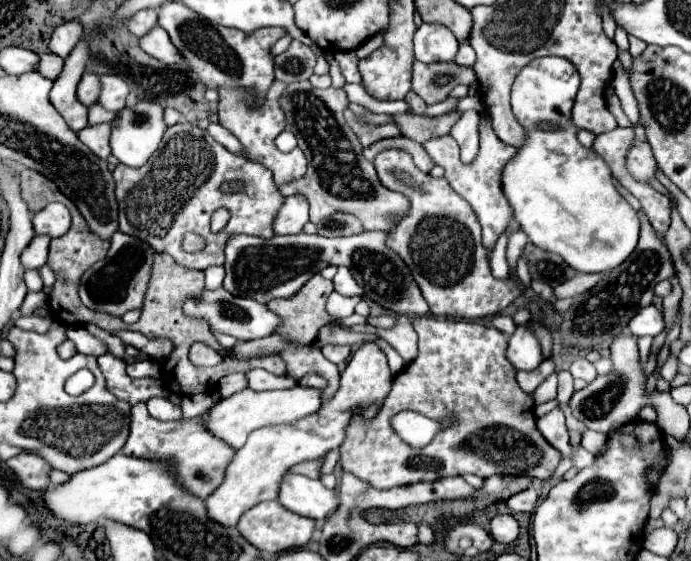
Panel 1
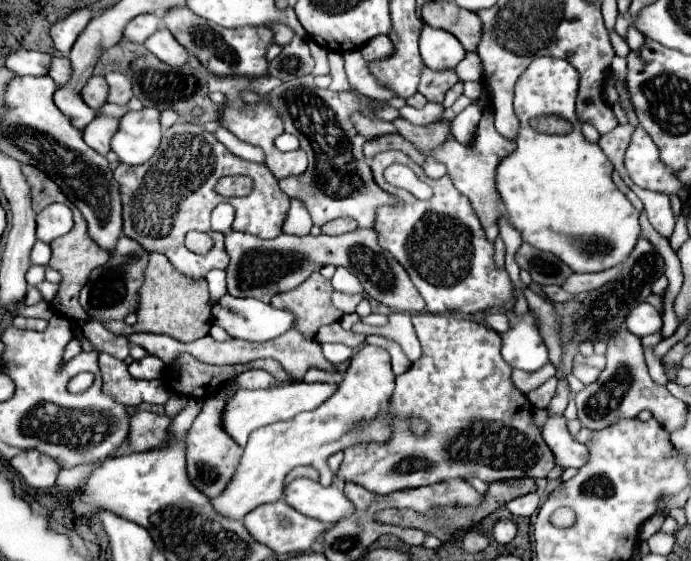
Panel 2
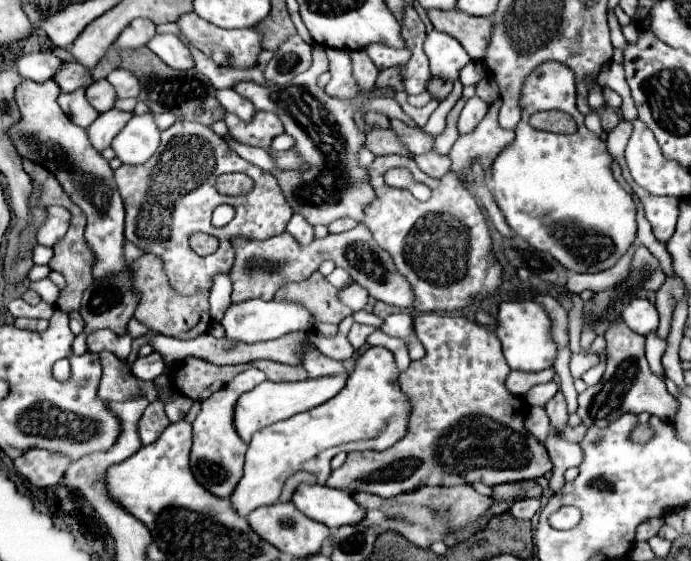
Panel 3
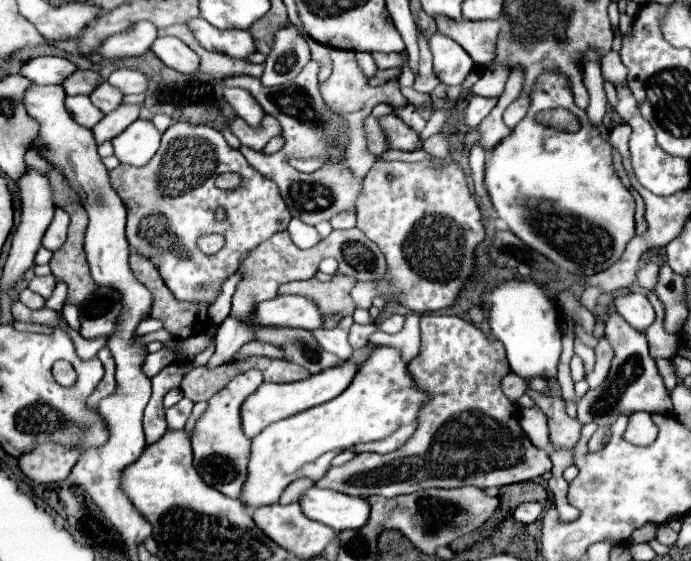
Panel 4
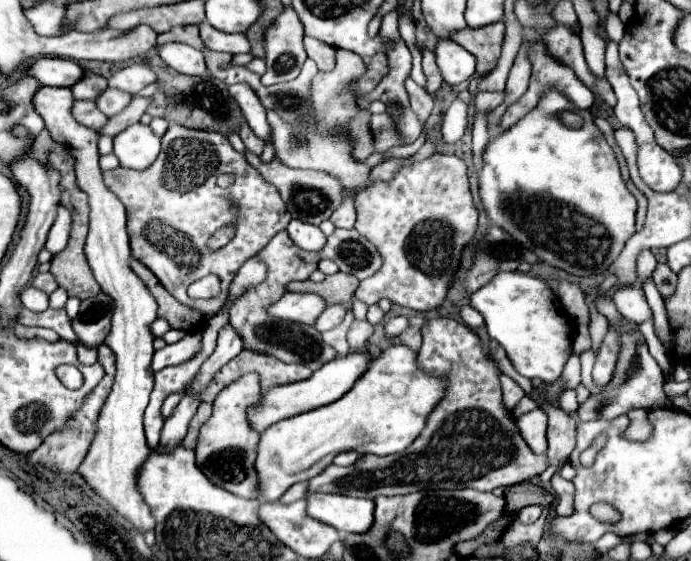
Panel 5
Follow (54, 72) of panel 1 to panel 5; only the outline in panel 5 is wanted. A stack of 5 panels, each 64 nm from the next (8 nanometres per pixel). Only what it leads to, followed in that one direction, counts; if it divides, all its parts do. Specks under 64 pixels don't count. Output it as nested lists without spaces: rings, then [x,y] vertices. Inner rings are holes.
[[[84,74],[76,84],[72,84],[72,94],[74,98],[82,98],[82,100],[94,100],[104,88],[106,88],[106,78],[98,76],[98,74]]]

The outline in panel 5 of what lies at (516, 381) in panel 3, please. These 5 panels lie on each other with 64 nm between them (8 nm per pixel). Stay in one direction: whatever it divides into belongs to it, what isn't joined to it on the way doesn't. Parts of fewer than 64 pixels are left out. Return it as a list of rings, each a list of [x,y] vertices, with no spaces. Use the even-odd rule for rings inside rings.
[[[504,376],[504,404],[506,404],[506,408],[512,410],[522,396],[524,396],[522,388],[510,376]]]

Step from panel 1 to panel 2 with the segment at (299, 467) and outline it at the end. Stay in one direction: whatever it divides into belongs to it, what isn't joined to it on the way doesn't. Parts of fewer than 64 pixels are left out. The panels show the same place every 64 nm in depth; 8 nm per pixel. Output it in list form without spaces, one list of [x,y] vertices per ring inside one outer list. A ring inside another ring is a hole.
[[[300,466],[300,468],[294,468],[294,470],[288,474],[286,482],[294,480],[294,478],[298,478],[298,476],[304,476],[304,478],[312,478],[312,480],[318,480],[318,470],[316,470],[316,468],[312,468],[312,466]]]

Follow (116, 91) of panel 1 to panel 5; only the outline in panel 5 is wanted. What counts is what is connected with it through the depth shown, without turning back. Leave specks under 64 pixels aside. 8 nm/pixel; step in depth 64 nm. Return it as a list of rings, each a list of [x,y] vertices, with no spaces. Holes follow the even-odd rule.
[[[134,62],[134,64],[130,64],[130,66],[122,68],[122,70],[116,70],[108,78],[108,86],[124,90],[128,94],[138,94],[142,88],[146,88],[154,80],[156,80],[156,76],[148,68],[146,62]]]

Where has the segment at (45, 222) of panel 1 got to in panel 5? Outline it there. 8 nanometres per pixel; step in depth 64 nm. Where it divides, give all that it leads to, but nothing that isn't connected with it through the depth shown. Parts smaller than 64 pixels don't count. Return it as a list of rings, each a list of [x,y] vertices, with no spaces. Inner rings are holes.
[[[60,206],[58,208],[58,216],[48,232],[48,240],[46,240],[46,250],[50,254],[58,254],[60,250],[66,248],[66,242],[68,242],[68,234],[70,234],[70,212]]]

